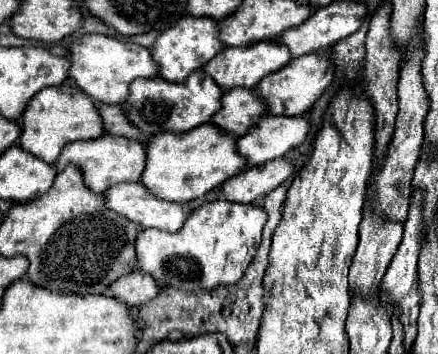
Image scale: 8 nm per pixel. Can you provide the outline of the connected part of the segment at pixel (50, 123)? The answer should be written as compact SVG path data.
M51 86L43 88L35 98L29 100L21 116L21 138L19 146L43 158L47 164L55 164L63 146L73 140L93 140L103 136L103 120L91 102L77 86Z

